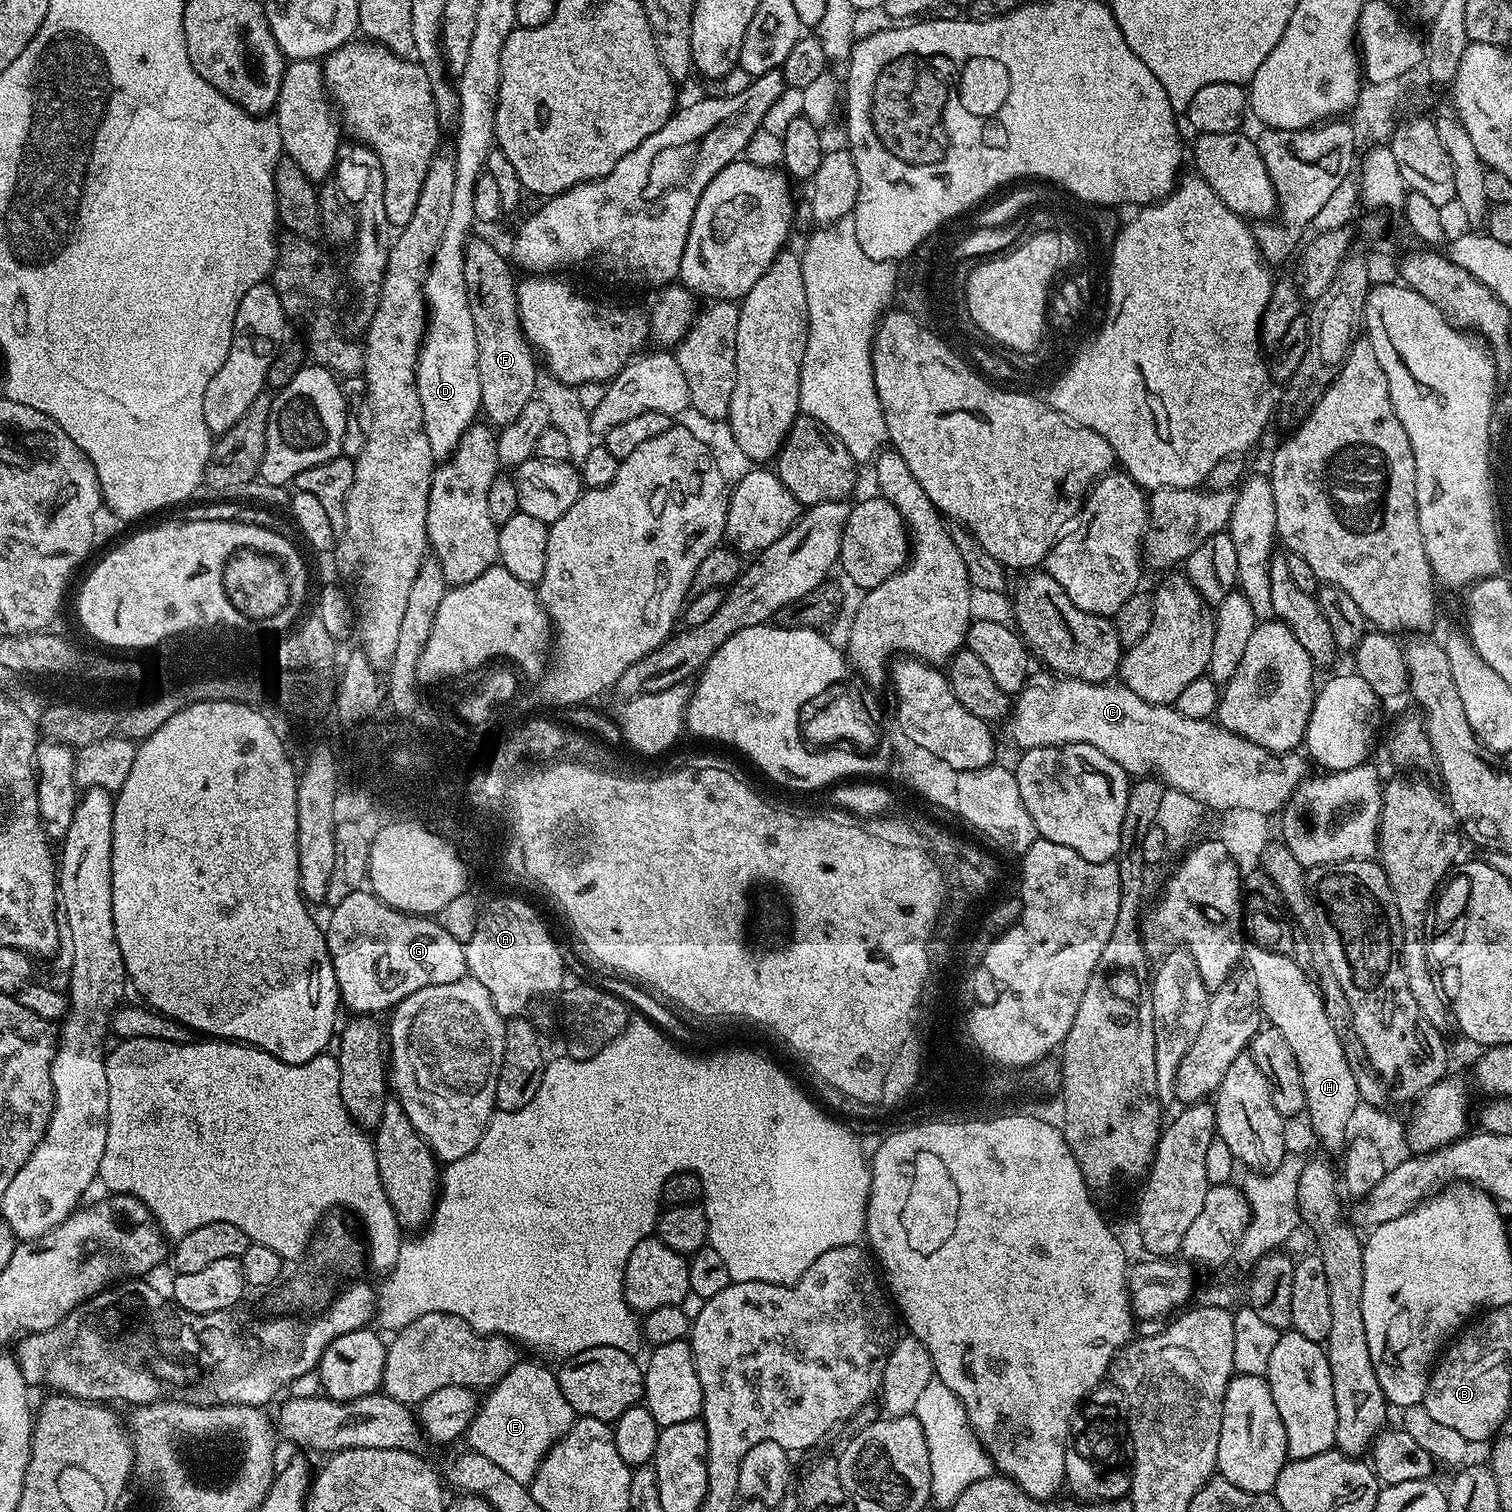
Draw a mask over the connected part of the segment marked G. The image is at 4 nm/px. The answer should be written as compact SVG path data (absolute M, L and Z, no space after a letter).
M371 890L342 898L326 923L328 953L340 991L340 1002L352 1014L381 1014L426 986L458 982L468 975L464 945L446 934L435 919L397 912L381 904Z

